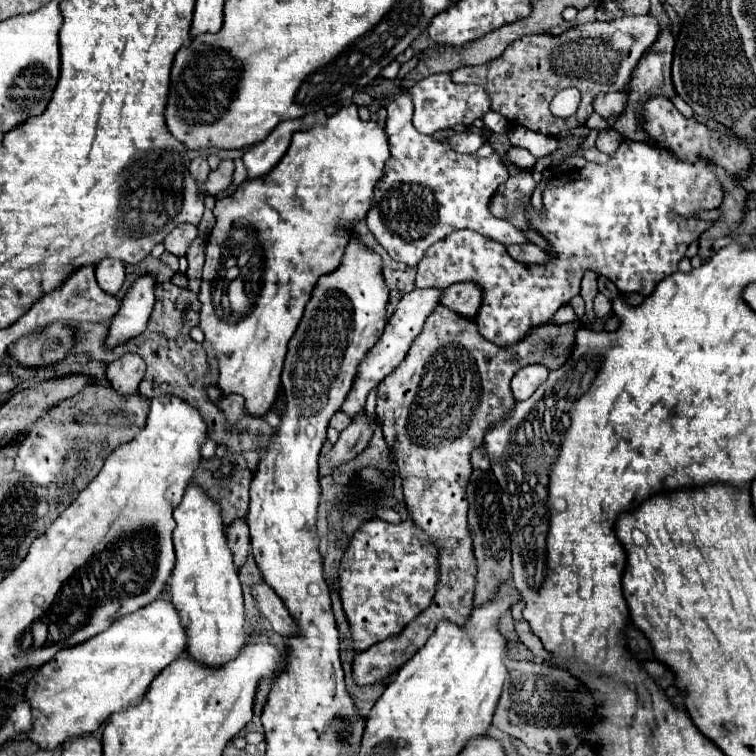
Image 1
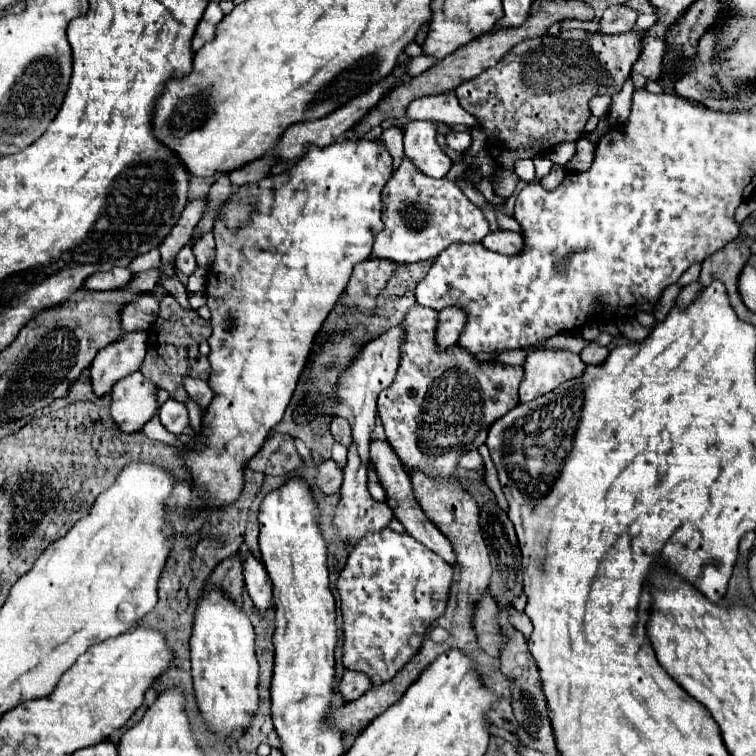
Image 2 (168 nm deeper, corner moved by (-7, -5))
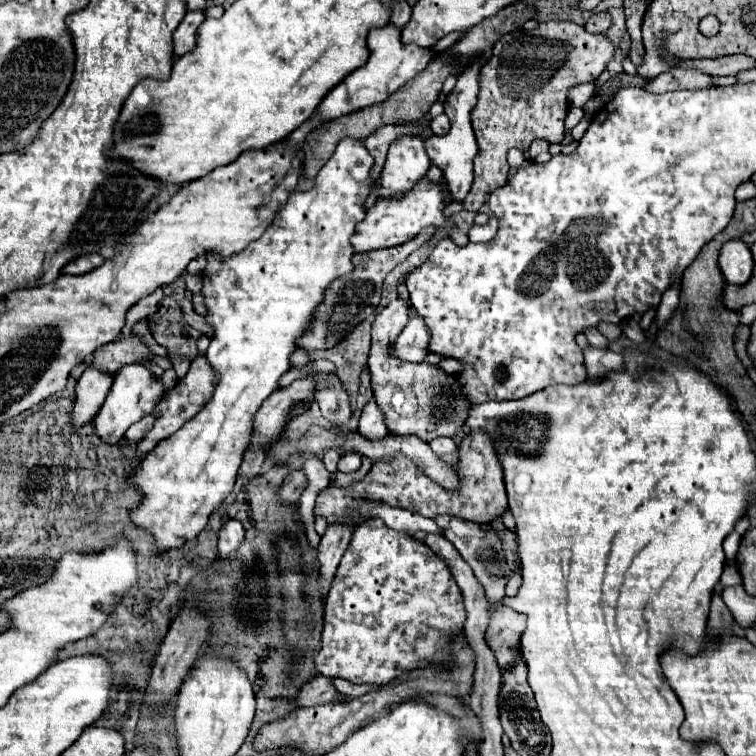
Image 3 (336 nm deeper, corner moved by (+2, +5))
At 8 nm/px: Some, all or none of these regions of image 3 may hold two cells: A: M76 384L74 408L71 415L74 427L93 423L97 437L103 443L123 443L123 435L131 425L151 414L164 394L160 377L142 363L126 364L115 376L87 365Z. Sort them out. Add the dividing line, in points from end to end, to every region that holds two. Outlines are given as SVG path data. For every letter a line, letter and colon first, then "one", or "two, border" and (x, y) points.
A: two, border (114, 376), (105, 399), (92, 422)

